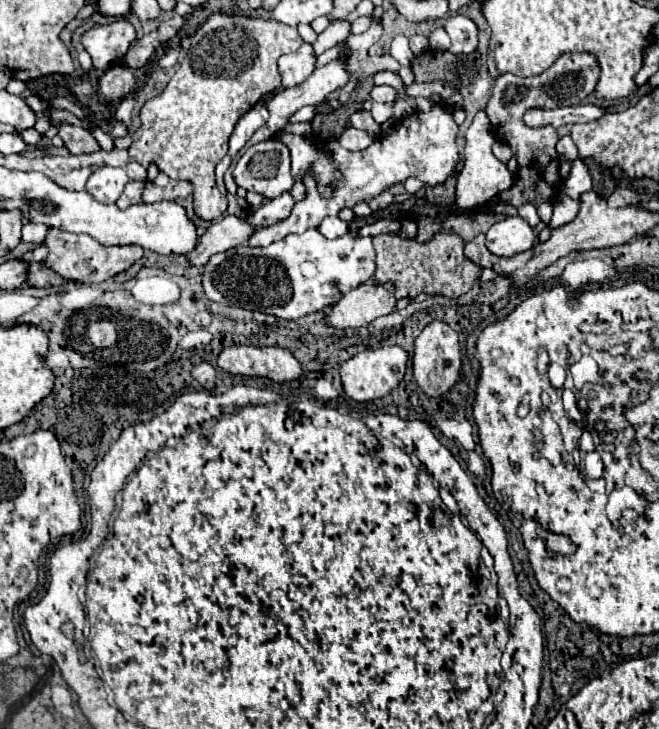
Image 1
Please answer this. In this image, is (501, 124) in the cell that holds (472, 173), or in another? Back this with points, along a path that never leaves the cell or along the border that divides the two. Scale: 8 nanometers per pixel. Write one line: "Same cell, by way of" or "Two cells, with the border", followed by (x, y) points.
Two cells, with the border (485, 108), (485, 114), (488, 116), (492, 128), (492, 133), (494, 133), (496, 141)

